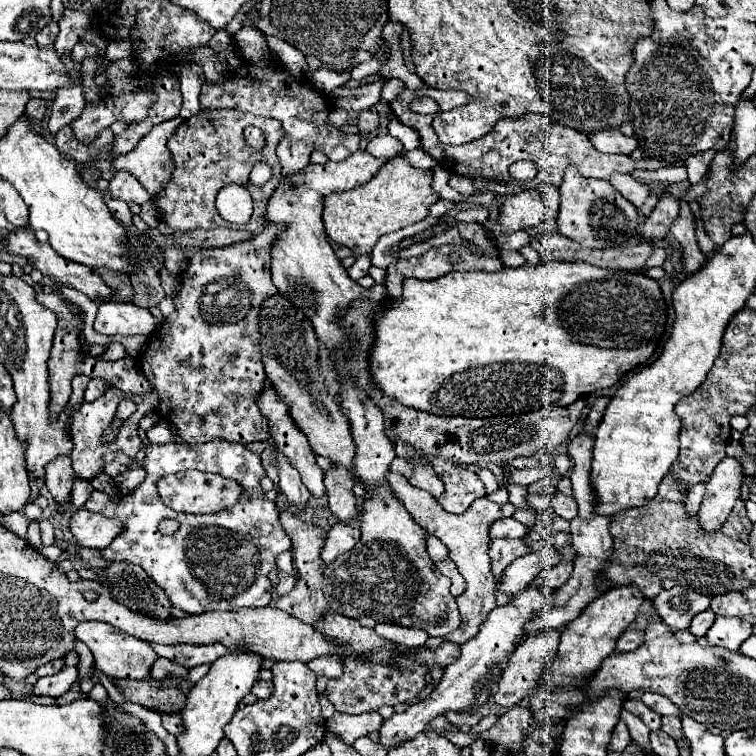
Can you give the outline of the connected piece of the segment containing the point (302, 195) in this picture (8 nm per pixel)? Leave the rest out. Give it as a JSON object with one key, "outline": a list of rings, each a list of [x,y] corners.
{"outline":[[[357,151],[355,157],[347,157],[345,161],[337,163],[335,161],[327,161],[323,165],[309,163],[299,173],[293,173],[289,177],[283,175],[267,203],[265,221],[285,225],[283,233],[279,233],[271,245],[273,283],[283,297],[287,297],[295,307],[303,309],[303,313],[311,319],[317,337],[325,343],[329,351],[337,351],[345,343],[345,331],[335,323],[337,317],[341,317],[343,309],[359,295],[379,303],[385,299],[387,289],[385,285],[373,285],[373,291],[367,291],[359,283],[349,279],[345,267],[335,257],[335,251],[327,241],[325,227],[321,221],[323,201],[331,193],[347,191],[351,187],[367,183],[383,163],[385,159],[375,159],[367,151]]]}

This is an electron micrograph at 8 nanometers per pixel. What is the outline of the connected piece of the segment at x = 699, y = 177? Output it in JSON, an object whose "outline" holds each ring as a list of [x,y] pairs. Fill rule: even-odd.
{"outline":[[[711,151],[711,153],[699,153],[699,155],[689,157],[689,159],[685,161],[685,167],[687,167],[687,171],[689,171],[689,181],[691,181],[691,185],[703,181],[703,177],[707,175],[707,169],[709,169],[709,163],[711,163],[711,157],[713,157],[713,155],[715,155],[715,151]]]}

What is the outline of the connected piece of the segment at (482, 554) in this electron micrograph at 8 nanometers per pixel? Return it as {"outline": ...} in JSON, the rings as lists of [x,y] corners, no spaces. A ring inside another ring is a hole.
{"outline":[[[393,471],[387,473],[387,485],[391,487],[391,491],[395,493],[395,497],[405,505],[405,509],[413,515],[413,519],[431,535],[435,535],[449,551],[451,557],[463,557],[463,561],[467,561],[467,573],[471,573],[471,577],[475,577],[475,581],[483,583],[483,575],[487,573],[487,569],[483,569],[483,561],[487,561],[489,557],[489,525],[491,521],[499,519],[499,517],[511,517],[515,513],[515,507],[511,503],[499,505],[489,501],[487,497],[481,497],[477,501],[473,501],[473,505],[461,513],[461,515],[453,515],[447,513],[439,501],[435,501],[435,497],[431,497],[429,493],[425,493],[423,489],[417,489],[409,483],[409,479],[405,479],[403,475],[395,475]]]}

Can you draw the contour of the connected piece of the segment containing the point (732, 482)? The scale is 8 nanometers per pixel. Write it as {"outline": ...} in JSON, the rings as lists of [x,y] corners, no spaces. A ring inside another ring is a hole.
{"outline":[[[725,457],[707,481],[707,491],[699,509],[699,519],[707,531],[717,529],[729,517],[735,501],[741,495],[743,469],[737,457]]]}

